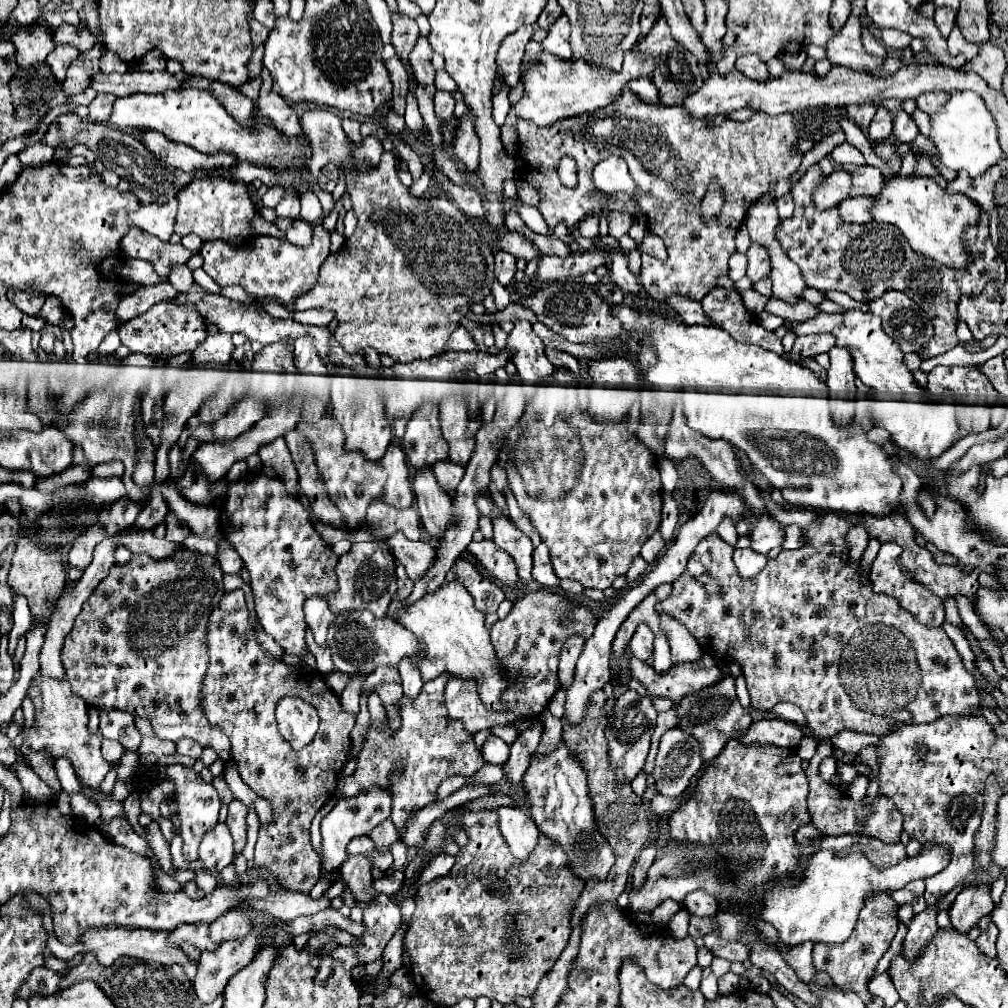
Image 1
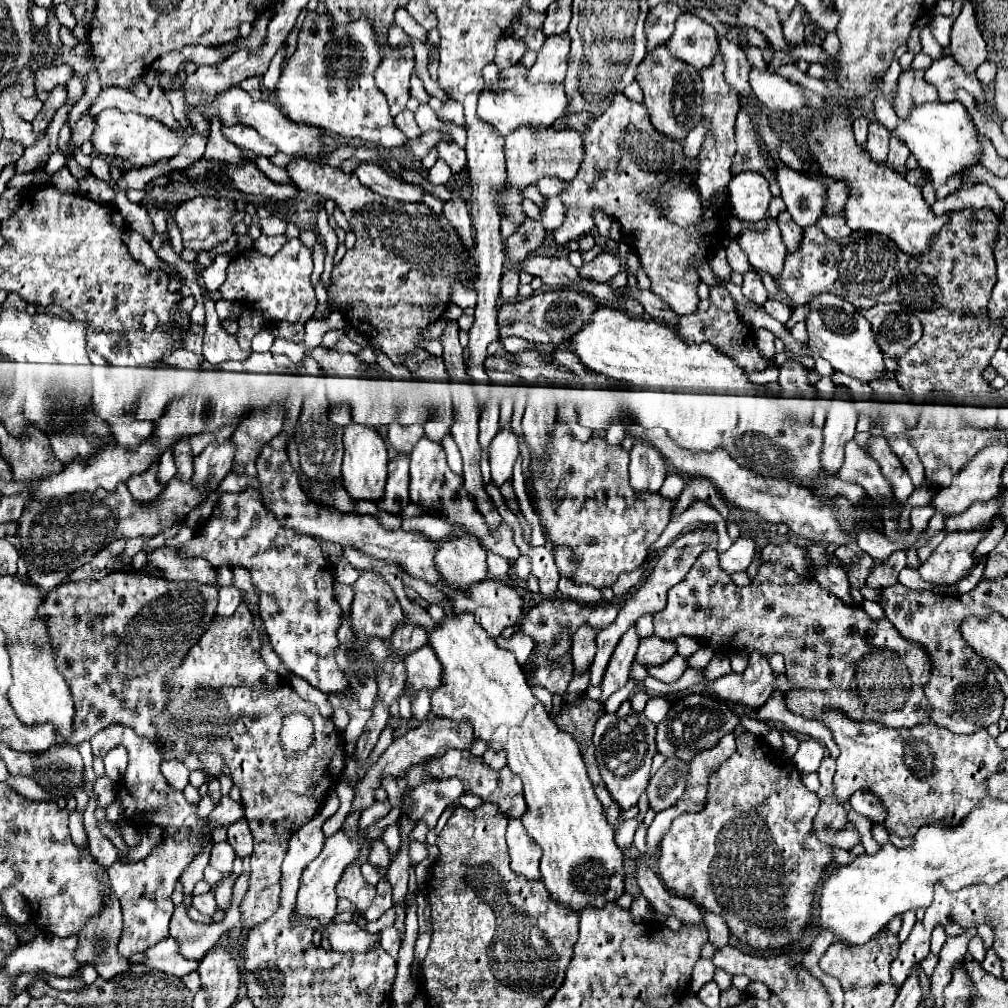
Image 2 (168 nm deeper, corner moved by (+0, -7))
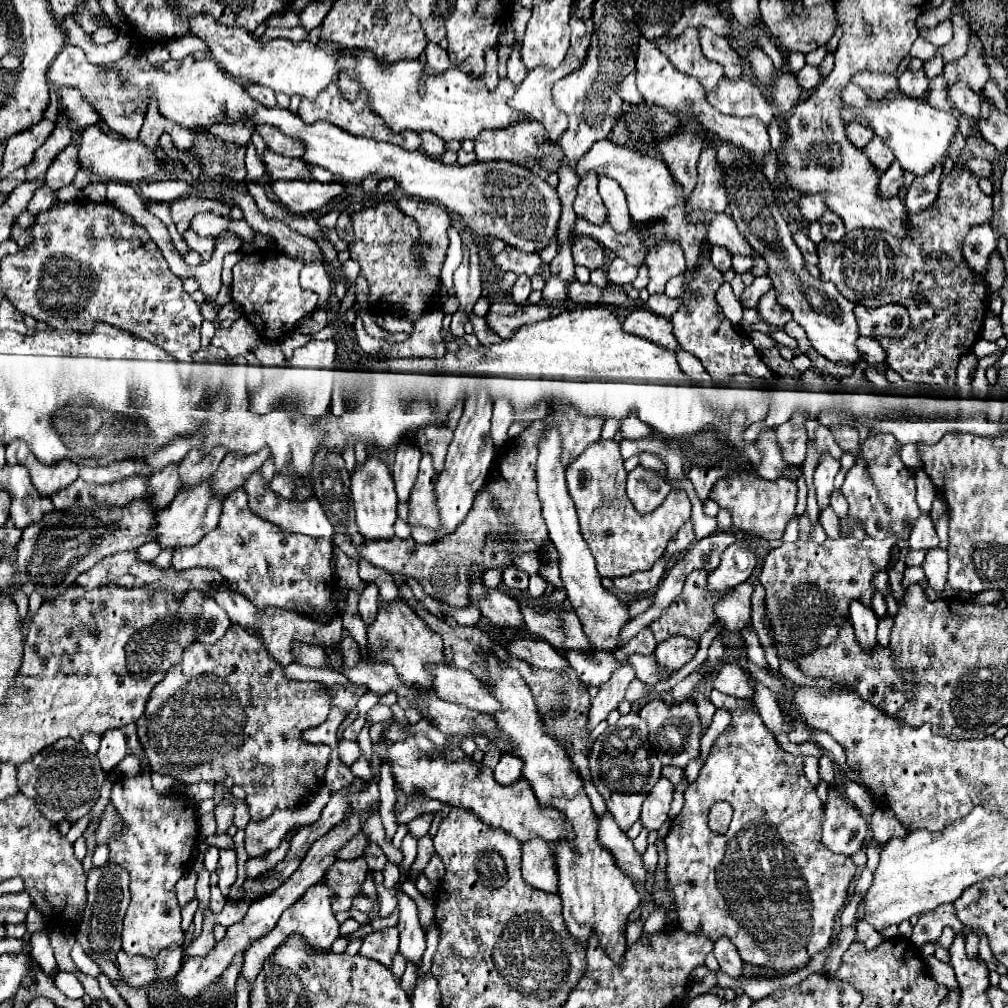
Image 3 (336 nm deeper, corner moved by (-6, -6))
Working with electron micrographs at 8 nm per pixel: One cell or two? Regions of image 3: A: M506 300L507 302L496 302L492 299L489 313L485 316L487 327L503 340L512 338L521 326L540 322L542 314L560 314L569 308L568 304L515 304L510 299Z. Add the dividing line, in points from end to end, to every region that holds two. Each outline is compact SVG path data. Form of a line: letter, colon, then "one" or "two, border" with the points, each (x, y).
A: one

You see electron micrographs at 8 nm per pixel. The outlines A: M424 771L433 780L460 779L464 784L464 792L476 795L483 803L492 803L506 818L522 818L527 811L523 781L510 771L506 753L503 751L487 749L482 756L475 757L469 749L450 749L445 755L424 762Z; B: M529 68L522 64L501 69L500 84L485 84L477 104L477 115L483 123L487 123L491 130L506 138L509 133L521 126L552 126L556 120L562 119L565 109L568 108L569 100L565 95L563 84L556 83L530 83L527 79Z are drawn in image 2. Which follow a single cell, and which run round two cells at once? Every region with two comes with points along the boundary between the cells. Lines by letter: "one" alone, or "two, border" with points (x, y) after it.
A: two, border (481, 756), (481, 759), (494, 770), (498, 771), (502, 767), (507, 766)
B: one

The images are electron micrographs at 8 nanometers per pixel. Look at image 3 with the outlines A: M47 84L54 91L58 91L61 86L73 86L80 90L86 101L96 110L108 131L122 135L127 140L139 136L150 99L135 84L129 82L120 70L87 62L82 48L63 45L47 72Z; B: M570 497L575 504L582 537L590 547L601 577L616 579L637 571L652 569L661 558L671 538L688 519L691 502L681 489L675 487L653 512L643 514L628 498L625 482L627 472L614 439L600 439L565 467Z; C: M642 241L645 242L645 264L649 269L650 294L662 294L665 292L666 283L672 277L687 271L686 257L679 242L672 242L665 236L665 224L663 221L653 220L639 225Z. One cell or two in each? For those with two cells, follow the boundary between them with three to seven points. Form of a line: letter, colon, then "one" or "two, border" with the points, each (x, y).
A: one
B: one
C: one

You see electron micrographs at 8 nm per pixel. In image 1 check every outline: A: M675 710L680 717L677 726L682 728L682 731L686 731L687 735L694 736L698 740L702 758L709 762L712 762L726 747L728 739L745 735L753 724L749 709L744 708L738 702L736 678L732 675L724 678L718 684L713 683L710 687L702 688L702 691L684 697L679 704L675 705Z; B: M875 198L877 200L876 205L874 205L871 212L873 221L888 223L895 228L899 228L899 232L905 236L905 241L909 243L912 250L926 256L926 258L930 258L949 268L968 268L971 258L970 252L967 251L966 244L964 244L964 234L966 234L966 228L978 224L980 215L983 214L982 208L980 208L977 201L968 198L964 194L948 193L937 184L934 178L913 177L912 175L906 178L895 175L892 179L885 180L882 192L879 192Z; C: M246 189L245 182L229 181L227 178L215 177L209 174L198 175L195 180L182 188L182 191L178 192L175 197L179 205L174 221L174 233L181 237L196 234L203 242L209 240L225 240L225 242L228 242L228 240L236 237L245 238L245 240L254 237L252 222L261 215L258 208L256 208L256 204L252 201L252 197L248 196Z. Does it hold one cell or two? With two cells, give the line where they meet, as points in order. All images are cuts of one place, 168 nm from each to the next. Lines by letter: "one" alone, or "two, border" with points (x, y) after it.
A: one
B: one
C: one

